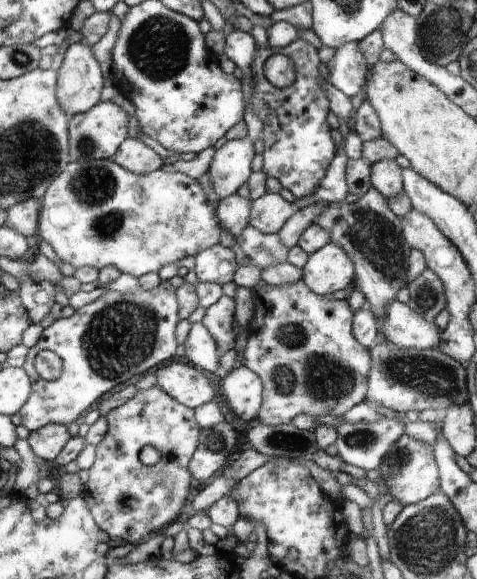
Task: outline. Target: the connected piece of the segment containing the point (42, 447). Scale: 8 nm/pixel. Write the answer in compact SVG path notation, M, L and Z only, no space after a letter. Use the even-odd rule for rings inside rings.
M49 424L32 431L27 441L36 457L54 462L70 437L66 425Z

